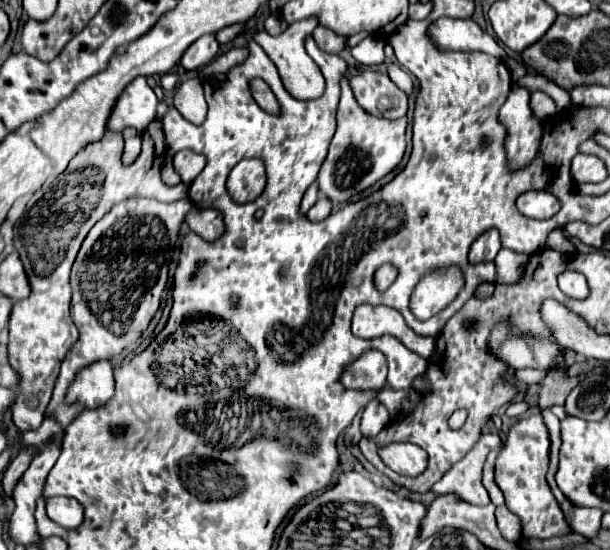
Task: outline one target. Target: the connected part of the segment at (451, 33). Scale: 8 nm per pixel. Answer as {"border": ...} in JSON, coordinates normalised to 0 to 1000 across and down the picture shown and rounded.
{"border":[[[720,31],[700,53],[700,64],[720,89],[746,89],[746,93],[792,93],[821,111],[828,111],[828,89],[795,60],[775,35],[736,35]]]}

